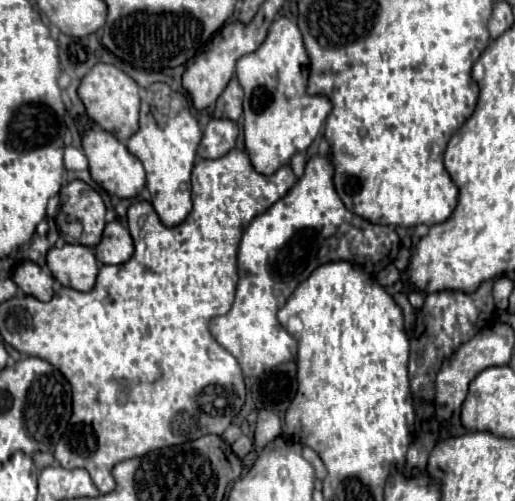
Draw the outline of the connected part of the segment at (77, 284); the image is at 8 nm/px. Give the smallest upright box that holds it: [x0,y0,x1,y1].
[47,244,97,292]

